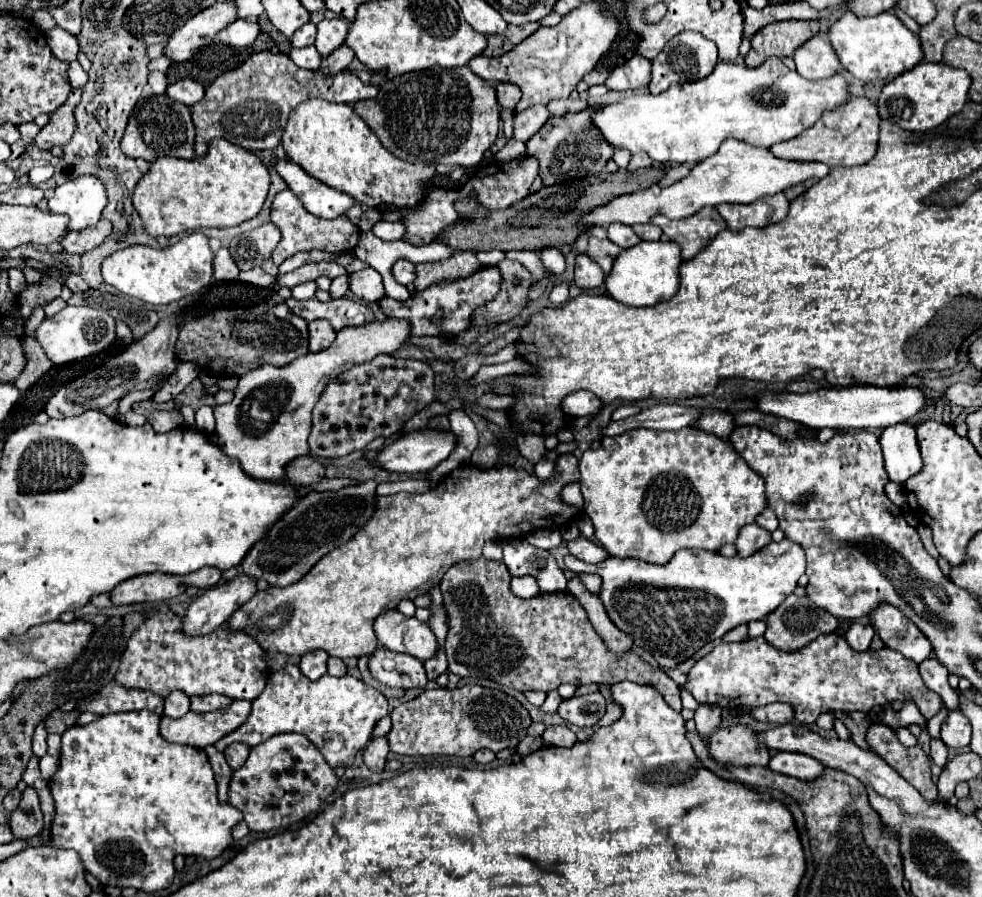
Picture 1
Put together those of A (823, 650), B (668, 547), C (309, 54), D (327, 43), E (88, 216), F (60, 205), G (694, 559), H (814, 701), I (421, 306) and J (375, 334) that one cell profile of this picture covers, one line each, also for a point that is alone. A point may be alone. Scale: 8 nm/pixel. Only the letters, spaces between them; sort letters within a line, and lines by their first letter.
A H
B
C
D
E F
G
I
J

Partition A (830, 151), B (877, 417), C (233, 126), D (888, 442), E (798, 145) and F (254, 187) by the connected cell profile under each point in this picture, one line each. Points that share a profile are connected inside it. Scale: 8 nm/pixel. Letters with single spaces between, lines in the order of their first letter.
A E
B
C
D
F

